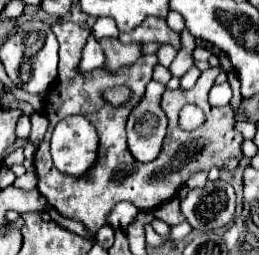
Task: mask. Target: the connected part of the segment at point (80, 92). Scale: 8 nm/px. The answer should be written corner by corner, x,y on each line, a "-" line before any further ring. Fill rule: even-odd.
56,21
52,25
52,31
60,43
60,63
58,63
58,79
54,87
48,89
44,97
44,109
42,113
48,117
48,131
40,143
40,147
34,153
34,169
38,175
38,191
46,197
46,201
64,217
82,221
88,231
96,233
102,225
108,225
106,217
112,211
112,207
120,201
130,201
138,209
154,209
162,201
168,201
174,197
174,193
188,181
192,173
198,169
208,171
212,165
224,167
224,169
234,169
238,161
242,159
242,135
234,131
234,111
230,107
210,107
208,105
208,91
214,85
214,79
220,69
212,67
202,71
198,77
196,85
190,91
166,91
162,95
162,109
168,117
168,133
164,139
164,147
158,159
152,163
140,163
132,157
126,145
126,121
130,111
142,101
145,86
152,79
152,72
158,59
156,54
146,55
134,61
132,65
108,73
104,69
96,69
90,73
82,73
78,69
80,59
82,59
82,49
86,45
86,39
90,35
88,29
72,23
72,21
-
110,85
130,85
134,91
134,97
130,99
130,105
122,105
122,109
110,109
106,101
102,101
98,95
-
182,105
198,105
204,115
206,123
196,129
196,131
182,131
178,127
178,113
-
68,115
86,115
98,129
100,135
100,149
98,149
98,161
94,167
90,167
82,177
72,177
62,171
58,171
52,163
50,155
50,139
54,127
60,119

